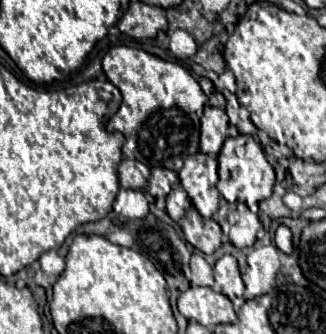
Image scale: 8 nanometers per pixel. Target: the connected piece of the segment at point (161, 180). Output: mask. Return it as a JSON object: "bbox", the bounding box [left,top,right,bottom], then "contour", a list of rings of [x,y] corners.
{"bbox":[149,166,177,198],"contour":[[[162,166],[154,167],[149,178],[149,192],[155,198],[166,198],[172,190],[173,182],[177,181],[177,172]]]}

